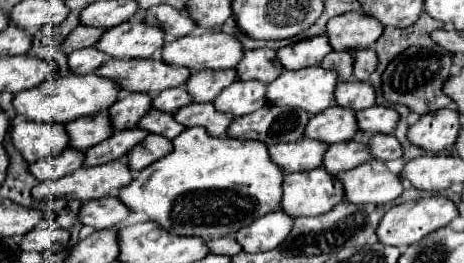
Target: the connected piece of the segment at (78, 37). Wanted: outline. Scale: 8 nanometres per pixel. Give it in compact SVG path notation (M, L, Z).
M77 26L65 40L63 44L59 46L59 50L63 54L71 54L75 50L81 50L81 48L89 48L89 46L95 46L97 40L101 38L105 30L103 28L91 28L91 26Z

